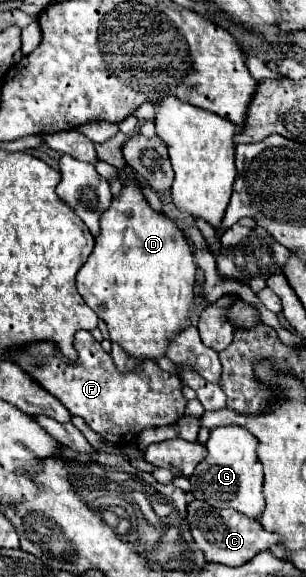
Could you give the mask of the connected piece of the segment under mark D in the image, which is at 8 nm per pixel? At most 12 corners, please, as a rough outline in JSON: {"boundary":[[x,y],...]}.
{"boundary":[[125,183],[77,291],[133,357],[193,305],[179,225]]}

